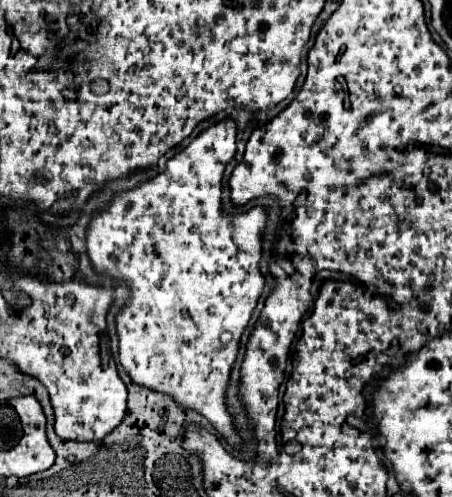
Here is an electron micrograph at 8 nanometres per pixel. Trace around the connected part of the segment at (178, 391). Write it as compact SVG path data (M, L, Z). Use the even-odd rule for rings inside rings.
M226 118L222 122L212 124L210 128L206 128L200 136L196 136L192 140L192 144L188 144L188 148L184 148L182 152L178 152L176 156L172 156L172 160L166 162L166 170L156 174L152 180L142 182L138 188L134 190L126 190L126 192L116 192L112 196L112 200L98 212L92 214L92 220L86 228L86 250L88 250L88 258L92 262L92 268L98 274L106 274L114 280L120 280L122 284L126 284L130 296L126 300L126 304L120 308L120 312L116 314L116 334L120 340L120 364L126 370L126 374L132 378L132 382L136 382L138 386L146 386L150 390L156 390L160 394L172 396L174 402L182 408L182 410L194 410L198 414L202 414L204 418L210 420L210 424L216 428L216 432L236 450L244 448L244 440L240 436L240 432L234 428L234 416L230 414L230 408L226 404L226 388L230 382L230 372L232 372L232 364L234 358L238 356L238 344L240 338L244 334L244 328L250 322L250 314L256 308L256 300L260 298L260 292L256 292L256 284L266 284L262 272L260 272L260 258L262 258L262 236L266 230L266 208L256 206L250 208L248 212L242 214L224 214L222 212L222 174L226 164L234 158L236 154L236 124L232 118Z

